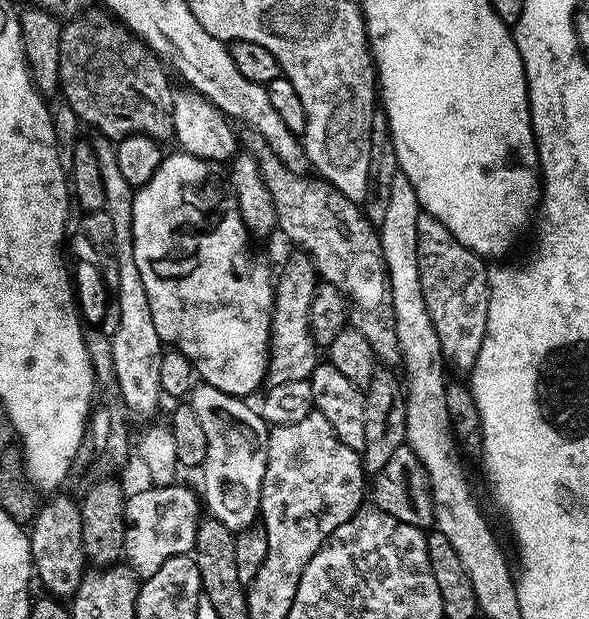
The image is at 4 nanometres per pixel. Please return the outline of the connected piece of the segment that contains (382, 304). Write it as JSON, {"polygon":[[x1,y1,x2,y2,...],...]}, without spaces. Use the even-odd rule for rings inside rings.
{"polygon":[[258,135,248,138,245,141,246,152,259,160,261,179,265,179,269,195,273,195,278,232,283,232,295,244,292,246,309,254,315,272,322,280,333,283,333,287,347,294,350,328,361,331,361,335,369,339,369,347,373,347,376,358,384,366,398,366,400,353,390,275,376,226,367,220,366,213,356,202,341,195,341,191,333,188,328,181,316,179,307,173,296,173,267,146,265,138]]}

